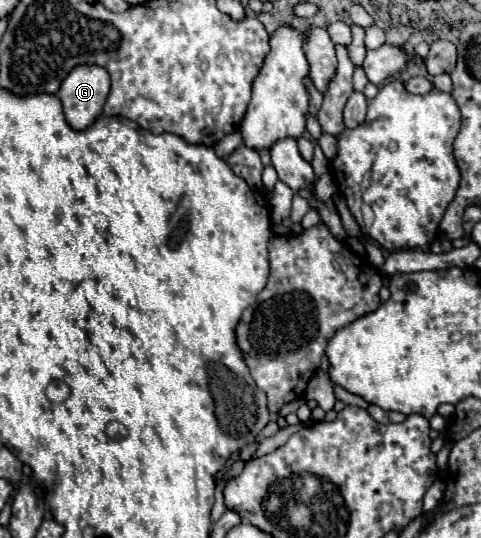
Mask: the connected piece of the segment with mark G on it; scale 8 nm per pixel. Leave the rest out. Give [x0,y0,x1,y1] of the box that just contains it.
[57,65,111,131]

